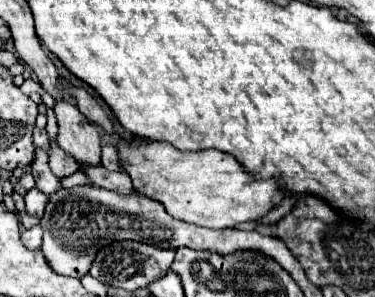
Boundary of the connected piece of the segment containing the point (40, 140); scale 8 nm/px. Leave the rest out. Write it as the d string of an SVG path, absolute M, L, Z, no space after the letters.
M44 110L38 114L36 126L34 126L34 144L36 144L36 148L46 148L46 152L50 150L48 134L46 134L46 112Z

